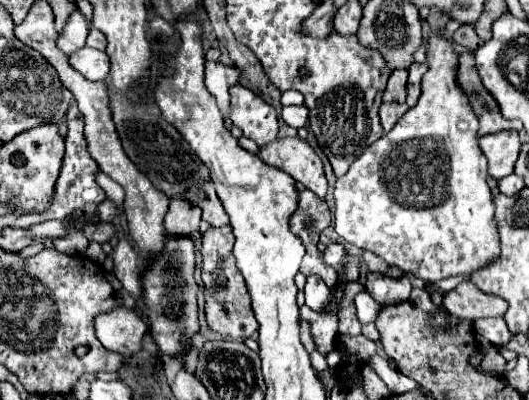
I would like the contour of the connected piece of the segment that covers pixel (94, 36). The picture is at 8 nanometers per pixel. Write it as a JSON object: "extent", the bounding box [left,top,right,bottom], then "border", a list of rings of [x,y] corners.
{"extent":[87,29,107,51],"border":[[[91,29],[91,31],[89,31],[89,37],[87,37],[87,45],[89,45],[89,47],[95,47],[95,49],[99,49],[99,51],[103,51],[107,43],[105,43],[105,37],[103,37],[101,31]]]}

